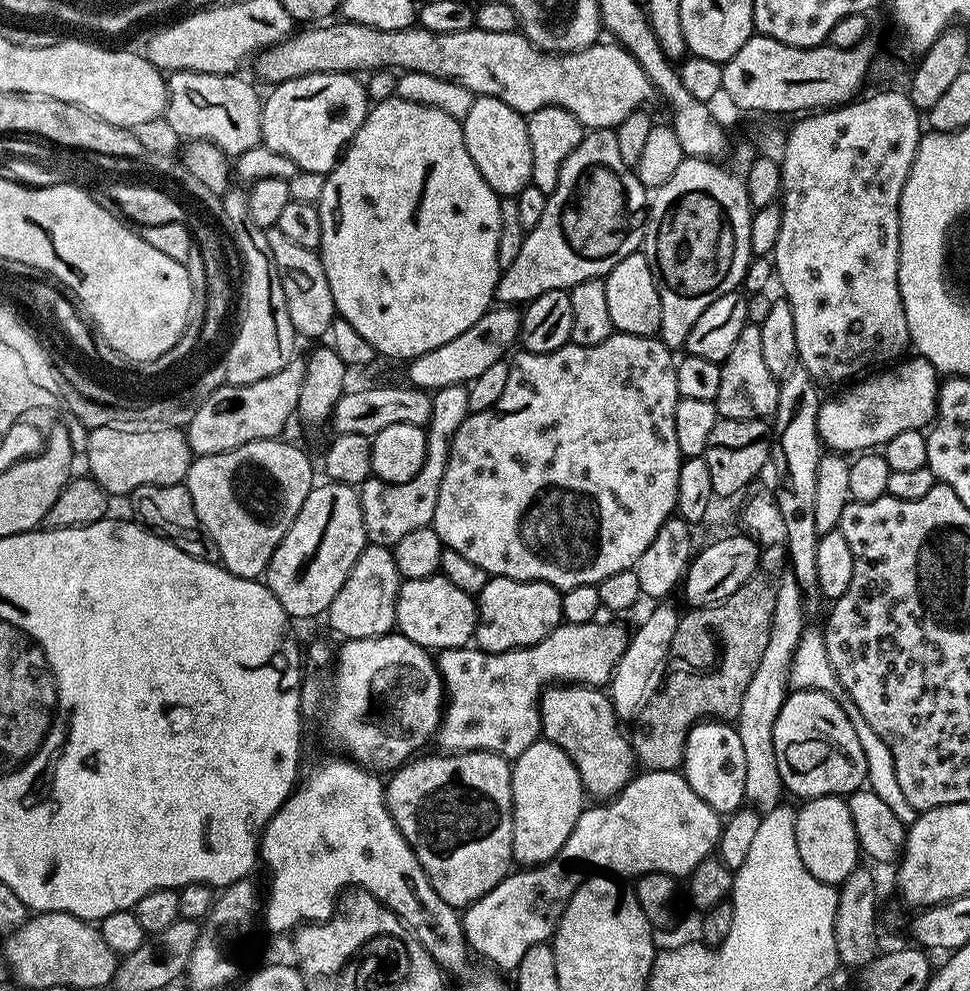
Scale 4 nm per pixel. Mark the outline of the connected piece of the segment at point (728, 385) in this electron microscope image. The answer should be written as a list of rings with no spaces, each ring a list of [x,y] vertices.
[[[748,324],[738,334],[730,354],[726,354],[720,365],[722,382],[715,398],[717,413],[726,420],[768,420],[775,417],[778,406],[780,380],[766,366],[762,355],[762,334],[758,324]]]

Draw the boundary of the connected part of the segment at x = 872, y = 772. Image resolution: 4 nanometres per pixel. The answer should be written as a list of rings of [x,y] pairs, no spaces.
[[[805,627],[795,653],[792,655],[789,685],[796,690],[824,692],[830,698],[834,698],[838,702],[838,706],[842,706],[846,718],[850,718],[850,726],[854,726],[854,734],[858,734],[858,742],[862,742],[862,754],[866,754],[867,787],[878,798],[882,798],[882,803],[903,824],[907,826],[915,822],[918,814],[914,810],[914,806],[910,806],[910,802],[906,802],[906,797],[902,794],[902,786],[898,786],[898,774],[894,774],[894,758],[890,754],[890,749],[886,747],[886,742],[882,742],[882,738],[878,738],[878,734],[874,734],[874,730],[870,730],[870,722],[866,722],[866,718],[862,718],[858,706],[854,706],[848,693],[838,682],[838,678],[830,666],[830,658],[826,658],[826,642],[823,631],[819,627]]]

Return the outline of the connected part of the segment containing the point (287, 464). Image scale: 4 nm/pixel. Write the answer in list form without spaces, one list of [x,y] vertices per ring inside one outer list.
[[[284,438],[255,440],[234,450],[195,457],[188,471],[186,486],[190,490],[198,522],[202,522],[206,534],[210,534],[218,546],[219,563],[235,576],[255,580],[267,573],[278,542],[282,542],[286,530],[290,530],[294,518],[298,518],[298,510],[302,510],[302,502],[306,502],[314,486],[312,460],[298,445],[287,444]]]

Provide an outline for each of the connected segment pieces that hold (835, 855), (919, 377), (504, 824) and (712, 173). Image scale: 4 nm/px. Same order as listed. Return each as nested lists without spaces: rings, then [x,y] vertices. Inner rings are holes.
[[[814,796],[801,804],[804,805],[797,807],[795,814],[796,841],[802,866],[806,866],[806,870],[810,870],[810,874],[814,874],[814,878],[823,884],[839,886],[857,868],[856,856],[861,855],[847,799],[842,796]]]
[[[916,354],[913,357],[913,360],[904,358],[875,374],[865,375],[848,386],[853,388],[848,388],[845,392],[830,397],[829,400],[827,397],[818,410],[820,424],[816,427],[816,433],[820,436],[821,445],[836,454],[849,454],[848,452],[860,454],[865,450],[883,446],[886,442],[890,442],[890,438],[894,438],[894,434],[902,434],[902,430],[927,429],[936,419],[938,373],[936,367],[923,356]]]
[[[449,752],[439,754],[440,756],[417,755],[406,764],[401,764],[387,777],[384,786],[384,801],[406,842],[414,850],[418,862],[426,870],[428,881],[434,886],[434,890],[450,907],[463,910],[468,905],[473,904],[478,898],[482,898],[498,882],[502,882],[508,877],[510,869],[513,867],[512,858],[512,764],[509,757],[499,756],[493,752]]]
[[[694,156],[683,159],[678,168],[670,174],[669,180],[651,193],[650,203],[646,209],[642,251],[646,262],[650,266],[652,277],[658,290],[658,302],[660,303],[660,331],[658,338],[667,348],[673,350],[684,348],[684,342],[690,332],[690,326],[694,326],[694,322],[698,322],[698,314],[702,314],[702,310],[706,310],[706,306],[718,302],[718,298],[722,298],[722,294],[730,294],[743,285],[748,263],[754,258],[752,247],[750,246],[750,222],[752,221],[754,209],[748,201],[748,191],[744,189],[743,179],[739,175],[736,177],[730,169],[723,168],[722,165],[723,163],[715,160],[703,160]]]

